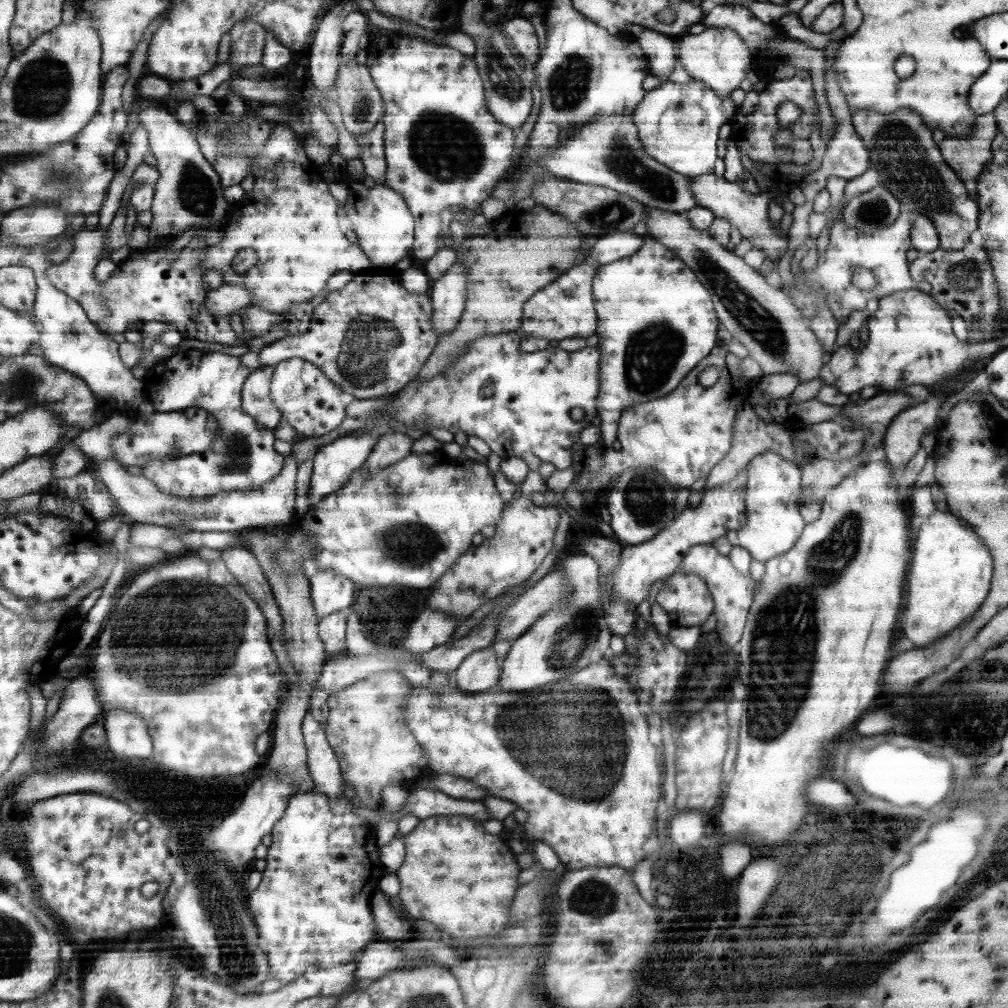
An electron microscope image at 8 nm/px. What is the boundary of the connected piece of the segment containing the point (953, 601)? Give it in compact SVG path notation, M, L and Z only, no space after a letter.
M938 509L923 519L914 542L914 553L902 633L918 648L931 646L936 639L942 639L982 607L991 590L994 557L978 533L962 524L960 517Z

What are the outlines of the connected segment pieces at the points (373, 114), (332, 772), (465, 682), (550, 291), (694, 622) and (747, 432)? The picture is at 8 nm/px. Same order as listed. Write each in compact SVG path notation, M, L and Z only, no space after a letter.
M357 60L340 64L335 83L339 90L338 104L342 113L342 124L346 126L346 130L355 138L370 132L378 122L378 118L382 116L384 105L366 64L360 65Z
M311 711L303 720L303 737L307 743L307 769L315 787L312 791L324 793L328 798L344 797L344 778L340 771L338 757L328 742L322 724L314 719Z
M486 647L475 650L469 654L458 667L456 671L457 684L455 685L460 691L467 693L486 692L497 686L498 679L501 675L502 662L498 662L498 656L494 647Z
M587 263L572 267L572 272L566 271L559 279L535 292L534 296L524 303L523 326L519 331L522 338L588 338L597 331L598 317L595 311L593 297L593 281L597 269Z
M679 571L666 580L656 602L668 613L671 625L682 627L703 626L715 605L702 577Z
M746 406L740 416L737 416L736 430L734 432L734 446L728 451L726 458L722 459L712 470L708 473L706 478L706 486L704 486L703 493L714 489L724 482L732 481L732 478L736 477L737 472L740 472L747 464L758 454L762 454L764 451L774 451L776 454L780 454L782 458L786 458L789 461L795 463L794 450L792 450L792 442L790 442L791 436L785 425L768 424L765 420L762 420L754 410L753 406Z

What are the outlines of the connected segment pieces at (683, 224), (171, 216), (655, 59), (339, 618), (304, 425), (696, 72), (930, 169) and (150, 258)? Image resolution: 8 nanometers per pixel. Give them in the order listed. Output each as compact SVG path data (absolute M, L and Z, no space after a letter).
M647 207L646 226L650 236L681 257L688 268L698 272L702 284L708 284L720 324L748 350L748 356L758 362L763 374L796 374L799 384L818 378L823 370L822 341L811 328L810 320L799 311L793 298L780 288L769 286L764 276L744 262L744 259L718 244L709 229L698 230L681 213L670 213Z
M149 106L139 113L139 122L148 132L149 151L156 158L160 176L155 187L152 203L153 221L148 227L151 237L175 236L192 226L220 226L229 220L233 206L224 199L225 188L219 173L200 151L197 134L188 124L178 121L166 107Z
M643 28L638 34L636 43L644 48L648 55L648 62L652 66L652 75L670 76L676 64L674 43L670 36L654 32L650 28Z
M332 612L319 620L319 636L322 638L328 658L346 650L347 612Z
M303 358L283 360L274 366L271 396L276 408L287 418L300 437L318 437L338 428L345 417L345 405L340 401L342 390L314 363Z
M707 28L701 34L679 36L680 63L690 77L702 80L720 96L730 95L736 88L741 88L747 73L754 69L754 52L739 36L728 28Z
M860 109L852 112L851 120L856 135L862 140L870 155L871 168L878 170L884 188L890 189L891 193L902 201L901 210L905 205L914 217L922 215L929 218L938 233L941 242L940 249L955 251L970 242L970 234L979 227L979 204L974 202L974 198L968 196L968 192L962 184L962 178L947 163L942 150L934 140L934 133L924 124L923 117L912 109L900 109L886 114L880 114L880 112L870 109Z
M97 221L89 222L74 236L75 251L71 260L53 266L48 276L60 290L79 300L91 319L110 336L129 330L140 331L146 322L156 320L176 326L183 339L196 339L199 304L203 304L207 297L207 290L200 280L199 267L201 250L207 246L204 237L192 237L173 261L164 258L163 253L133 252L118 264L118 270L109 281L100 282L96 275L98 265L105 258L106 239L107 232L102 226Z

